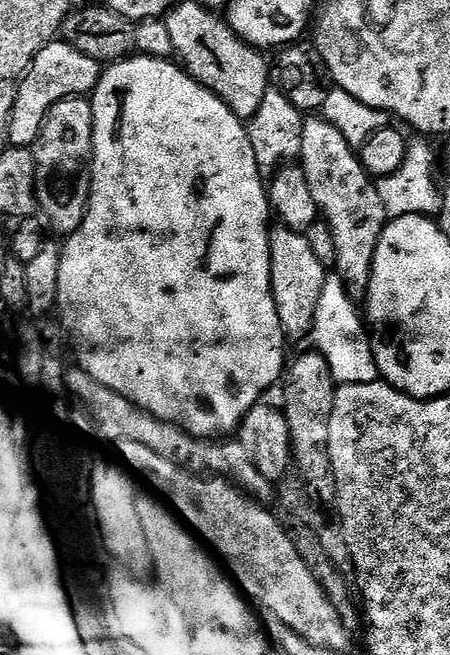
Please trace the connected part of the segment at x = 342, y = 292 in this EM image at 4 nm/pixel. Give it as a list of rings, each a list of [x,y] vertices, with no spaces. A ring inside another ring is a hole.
[[[339,273],[327,275],[322,296],[313,318],[310,333],[311,347],[320,351],[330,362],[337,385],[374,382],[381,379],[380,367],[376,365],[376,353],[372,351],[372,341],[365,317],[356,306],[357,301],[345,286]]]

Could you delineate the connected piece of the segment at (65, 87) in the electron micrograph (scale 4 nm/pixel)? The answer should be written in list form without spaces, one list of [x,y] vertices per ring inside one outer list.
[[[57,38],[44,47],[34,58],[34,62],[24,73],[24,80],[20,83],[18,98],[14,102],[12,121],[8,131],[9,141],[16,146],[32,146],[44,125],[44,116],[59,100],[67,96],[88,94],[95,89],[100,81],[102,64],[92,52],[77,46],[64,38]]]

